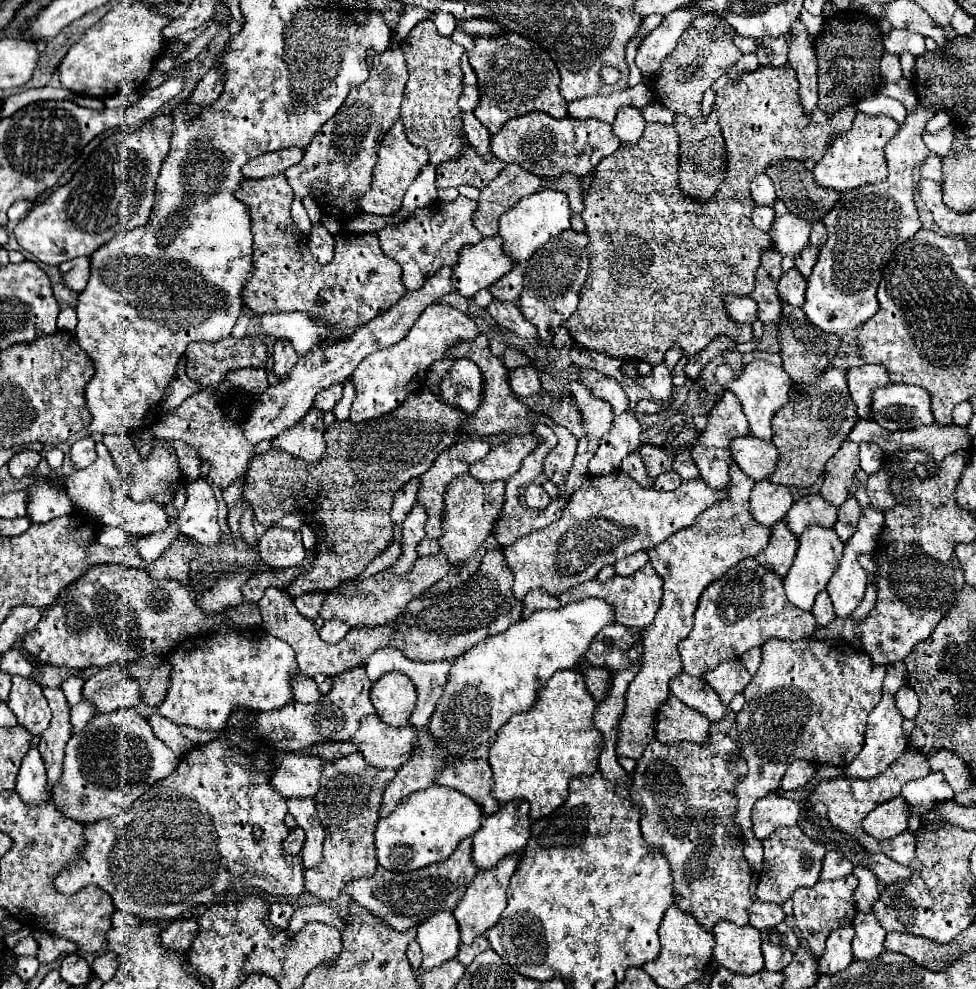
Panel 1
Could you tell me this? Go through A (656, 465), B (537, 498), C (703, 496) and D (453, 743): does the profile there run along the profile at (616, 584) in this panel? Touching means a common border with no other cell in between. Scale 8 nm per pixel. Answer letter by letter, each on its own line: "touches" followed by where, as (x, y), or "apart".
A: apart
B: apart
C: touches (576, 586)
D: touches (596, 597)

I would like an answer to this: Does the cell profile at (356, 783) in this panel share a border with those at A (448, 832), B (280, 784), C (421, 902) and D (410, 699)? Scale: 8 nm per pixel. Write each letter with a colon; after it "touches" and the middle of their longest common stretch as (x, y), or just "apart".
A: touches (374, 841)
B: touches (320, 779)
C: touches (359, 877)
D: apart

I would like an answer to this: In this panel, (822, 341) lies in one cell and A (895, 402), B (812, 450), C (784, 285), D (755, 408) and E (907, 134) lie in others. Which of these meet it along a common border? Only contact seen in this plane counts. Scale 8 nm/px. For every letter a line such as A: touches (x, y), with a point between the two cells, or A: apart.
A: apart
B: touches (815, 381)
C: touches (790, 304)
D: touches (787, 374)
E: touches (816, 326)

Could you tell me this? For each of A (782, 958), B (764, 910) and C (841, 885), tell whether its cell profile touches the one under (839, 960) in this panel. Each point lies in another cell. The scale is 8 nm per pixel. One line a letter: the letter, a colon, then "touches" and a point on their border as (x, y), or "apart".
A: apart
B: apart
C: touches (828, 936)

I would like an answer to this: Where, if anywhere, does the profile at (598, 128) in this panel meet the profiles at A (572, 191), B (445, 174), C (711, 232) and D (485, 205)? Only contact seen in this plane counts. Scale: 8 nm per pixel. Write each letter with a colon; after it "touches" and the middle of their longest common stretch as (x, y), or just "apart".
A: touches (562, 173)
B: touches (501, 160)
C: touches (606, 157)
D: touches (526, 169)

